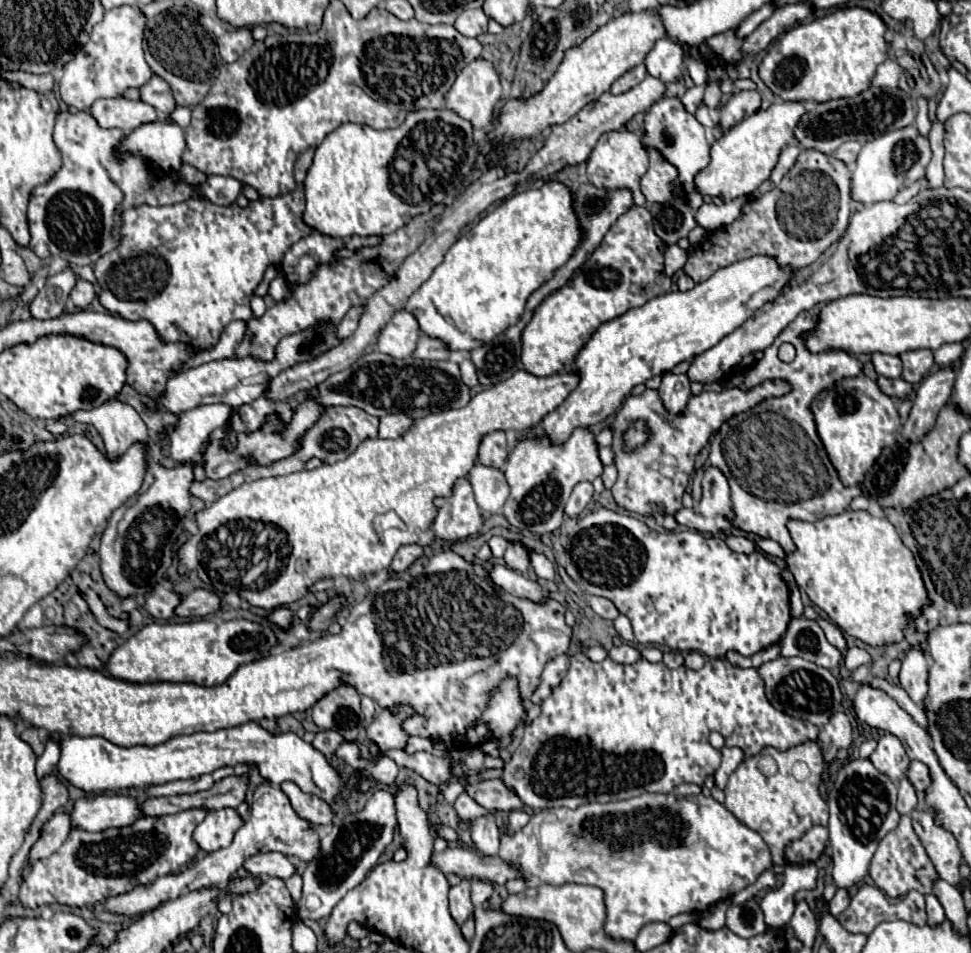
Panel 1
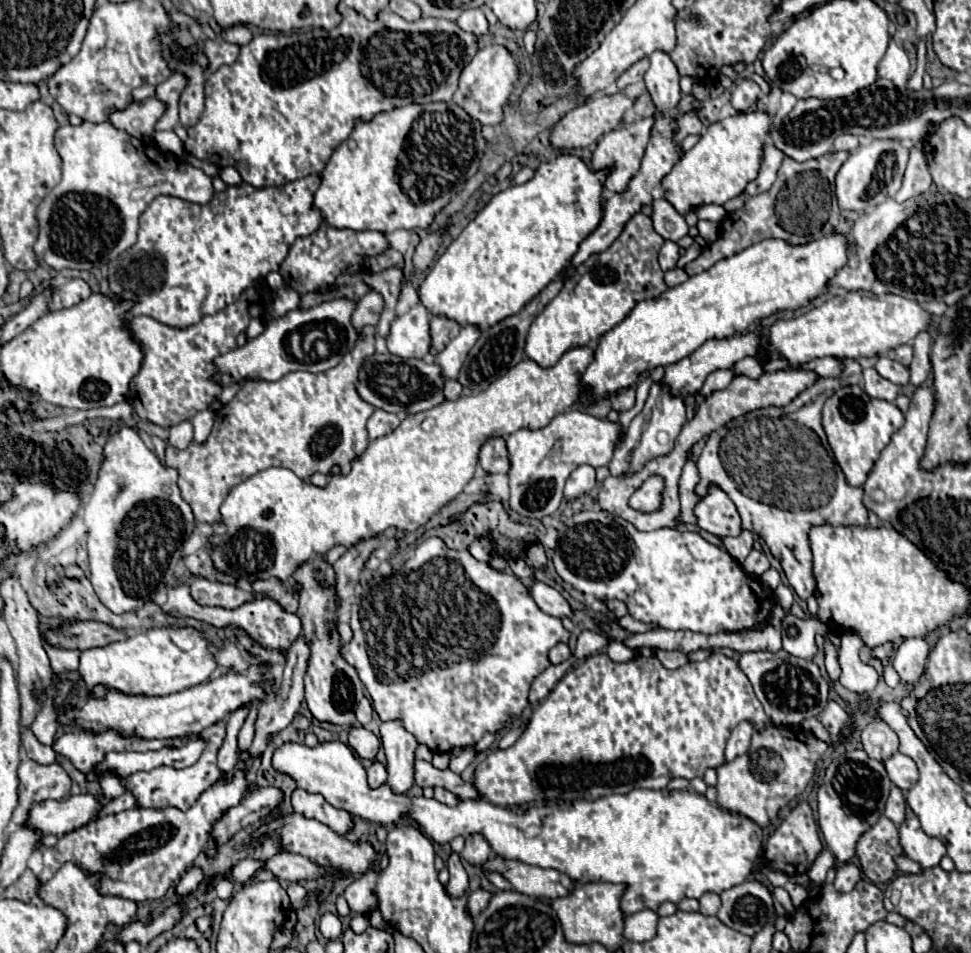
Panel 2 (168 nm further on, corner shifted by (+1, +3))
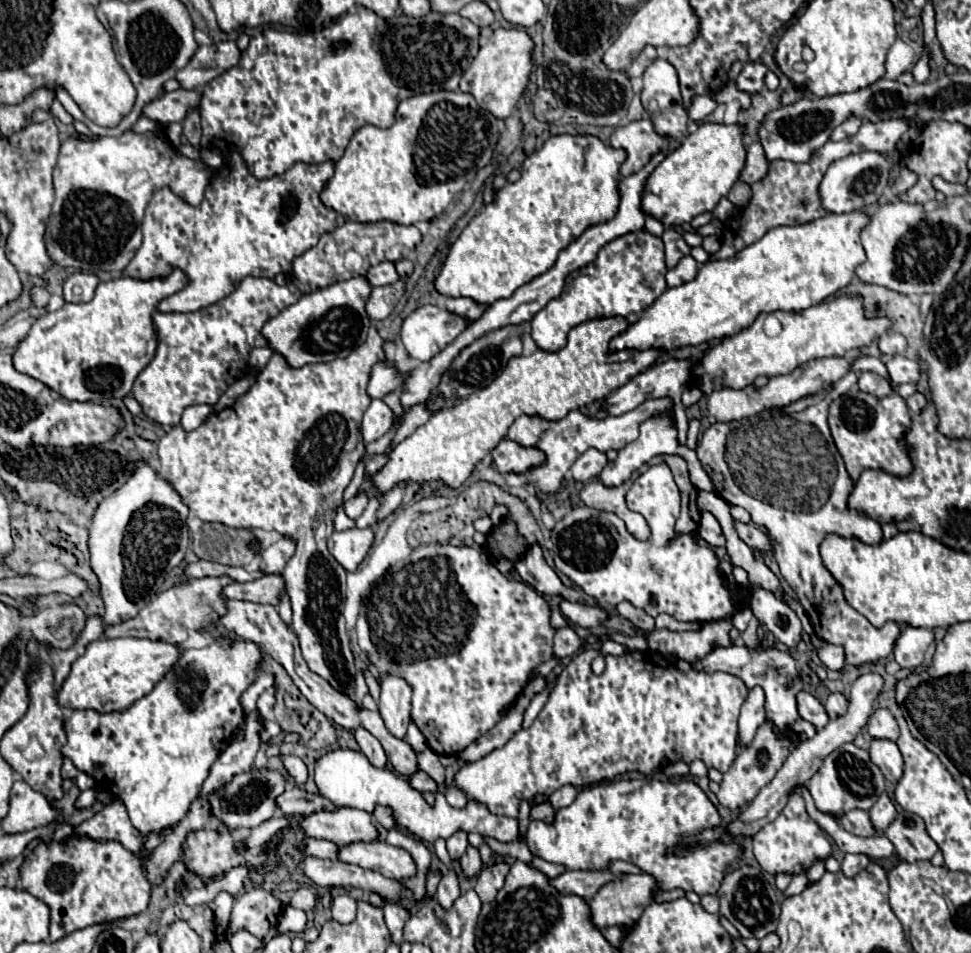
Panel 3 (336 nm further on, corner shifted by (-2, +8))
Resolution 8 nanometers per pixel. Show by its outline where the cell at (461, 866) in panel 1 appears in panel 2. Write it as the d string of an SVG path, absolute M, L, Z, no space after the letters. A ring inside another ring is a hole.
M502 856L488 858L484 864L480 864L480 870L502 874L516 892L532 898L560 898L566 896L574 886L568 876L562 876L562 872L534 868L518 860L506 860Z

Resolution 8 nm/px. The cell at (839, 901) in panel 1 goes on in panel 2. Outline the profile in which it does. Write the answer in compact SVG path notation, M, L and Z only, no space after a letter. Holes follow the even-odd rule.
M842 864L836 872L836 880L834 880L834 888L838 892L850 892L856 882L860 880L860 868L856 868L854 864Z

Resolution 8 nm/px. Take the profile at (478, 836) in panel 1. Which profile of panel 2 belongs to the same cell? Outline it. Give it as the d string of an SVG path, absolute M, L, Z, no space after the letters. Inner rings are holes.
M470 834L470 836L466 836L466 846L464 846L460 856L466 858L470 864L478 866L490 854L492 854L492 848L490 848L488 840L482 834Z

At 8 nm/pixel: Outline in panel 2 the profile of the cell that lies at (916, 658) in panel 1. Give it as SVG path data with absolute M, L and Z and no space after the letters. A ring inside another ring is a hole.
M908 638L904 640L894 656L894 668L902 682L914 684L924 672L926 658L928 658L928 642L924 638Z

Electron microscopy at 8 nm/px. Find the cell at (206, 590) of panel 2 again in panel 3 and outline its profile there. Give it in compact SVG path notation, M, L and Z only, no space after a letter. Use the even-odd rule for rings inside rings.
M265 575L249 583L231 583L229 587L225 587L225 597L253 603L269 603L277 607L283 591L285 581L281 575Z

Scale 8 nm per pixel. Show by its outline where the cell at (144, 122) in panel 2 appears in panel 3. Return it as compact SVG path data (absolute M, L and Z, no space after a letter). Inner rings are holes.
M177 89L171 93L165 93L163 97L149 103L143 111L145 117L159 121L159 123L181 123L189 111L197 109L201 101L201 93L195 89Z

